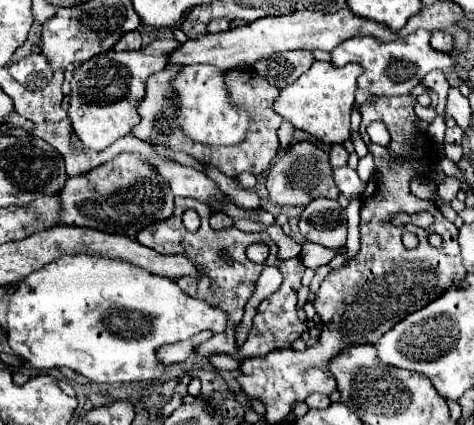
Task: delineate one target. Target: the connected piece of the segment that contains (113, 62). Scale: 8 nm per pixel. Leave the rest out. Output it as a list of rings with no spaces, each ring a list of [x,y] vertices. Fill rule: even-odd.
[[[156,39],[140,51],[104,51],[100,55],[94,55],[74,71],[68,113],[72,119],[72,129],[86,149],[104,151],[116,139],[132,131],[132,127],[140,119],[136,107],[144,97],[146,77],[162,71],[166,67],[166,55],[178,45],[180,43],[176,39]]]

